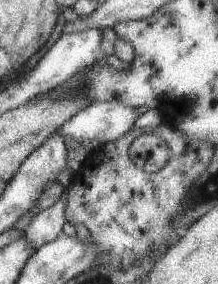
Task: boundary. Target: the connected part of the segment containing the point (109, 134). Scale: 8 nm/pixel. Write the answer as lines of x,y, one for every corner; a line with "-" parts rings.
111,100
108,102
93,102
89,106
85,106
83,110
79,110
77,114
73,114
67,122
63,122
57,132
61,136
69,136
76,142
80,143
83,140
95,140
100,143
106,141
116,140
119,136
123,136
125,132
128,132
133,128
133,122
141,114
143,109
131,108
131,106
125,106
117,100

